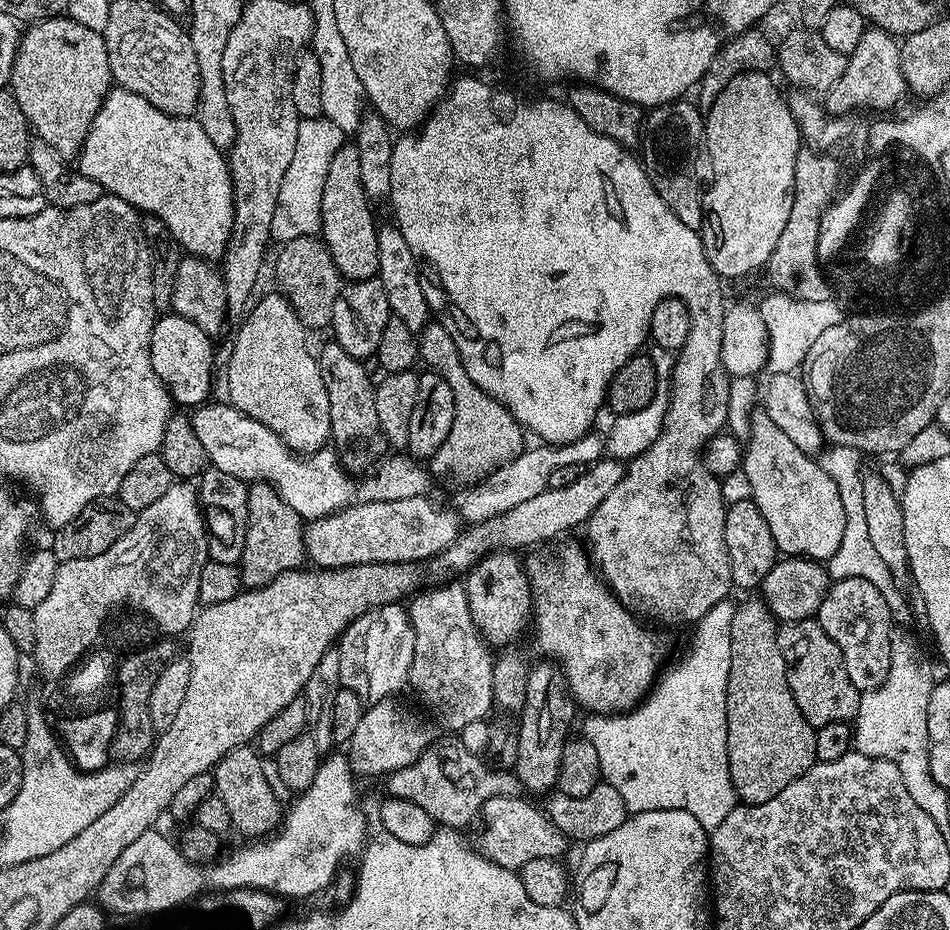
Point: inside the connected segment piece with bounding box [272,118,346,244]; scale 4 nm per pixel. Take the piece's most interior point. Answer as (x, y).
(299, 212)

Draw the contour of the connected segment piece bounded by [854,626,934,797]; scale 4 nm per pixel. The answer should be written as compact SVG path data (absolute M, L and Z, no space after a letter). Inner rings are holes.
M904 626L892 629L890 674L886 674L886 682L860 697L860 709L854 721L854 748L867 756L894 762L906 782L906 790L919 797L921 780L932 779L928 765L926 706L934 694L934 683L932 664L923 646L906 629Z

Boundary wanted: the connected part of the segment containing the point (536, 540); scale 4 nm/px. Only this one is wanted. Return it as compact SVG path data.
M601 458L595 464L587 465L578 479L570 482L570 486L548 488L547 491L502 513L501 516L465 527L449 548L432 557L430 567L433 574L444 576L447 572L465 573L489 552L532 548L535 544L544 544L547 540L586 523L592 515L595 517L599 513L602 502L610 498L610 490L614 490L614 486L622 482L625 467L623 460Z

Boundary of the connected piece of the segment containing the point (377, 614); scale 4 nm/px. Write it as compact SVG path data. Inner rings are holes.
M403 603L383 604L381 608L371 608L366 614L352 621L338 641L339 669L341 685L358 694L365 702L375 702L395 697L400 687L408 684L410 662L414 658L414 630L408 617L408 609Z

